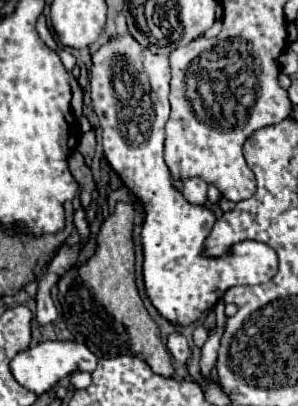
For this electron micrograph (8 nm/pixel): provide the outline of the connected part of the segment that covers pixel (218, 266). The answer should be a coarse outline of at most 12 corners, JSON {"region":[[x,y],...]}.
{"region":[[130,34],[92,56],[104,156],[144,206],[142,274],[190,326],[278,272],[268,244],[210,258],[216,214],[164,162],[168,58]]}

